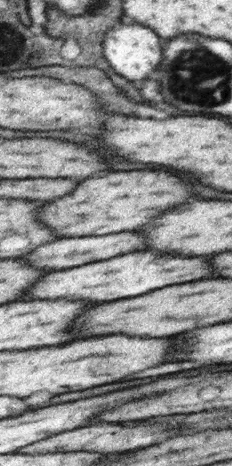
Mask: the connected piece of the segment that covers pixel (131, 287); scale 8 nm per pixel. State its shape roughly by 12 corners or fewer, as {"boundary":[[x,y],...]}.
{"boundary":[[129,253],[55,271],[31,299],[115,301],[203,279],[205,257]]}

